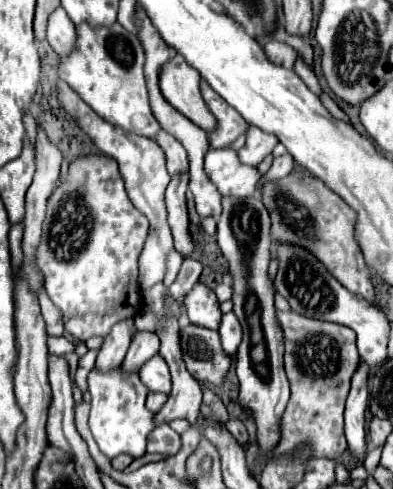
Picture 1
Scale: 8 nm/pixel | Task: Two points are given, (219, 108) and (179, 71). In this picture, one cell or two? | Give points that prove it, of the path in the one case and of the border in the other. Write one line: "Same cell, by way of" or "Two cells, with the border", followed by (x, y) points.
Two cells, with the border (201, 80), (201, 94), (210, 113), (212, 113), (216, 120), (215, 129), (207, 132)

